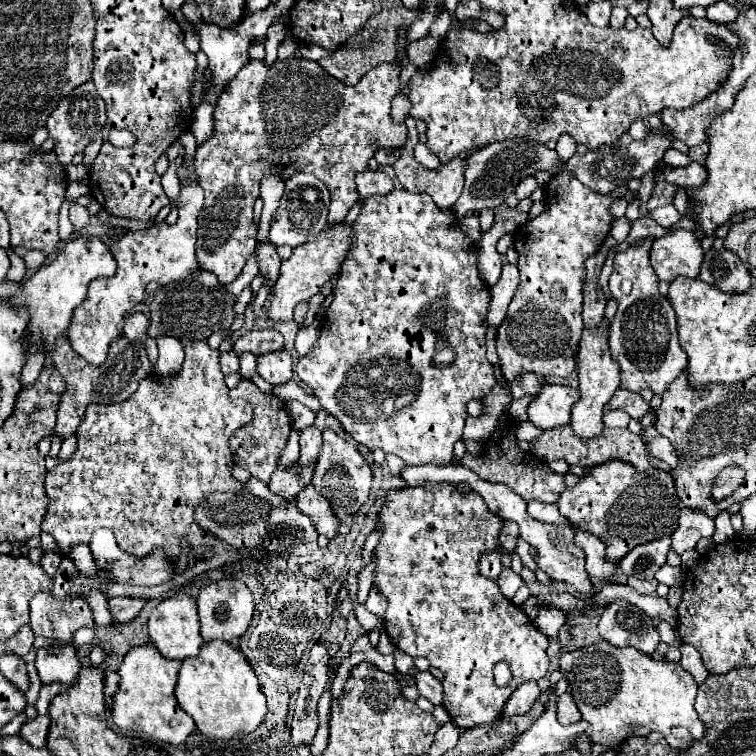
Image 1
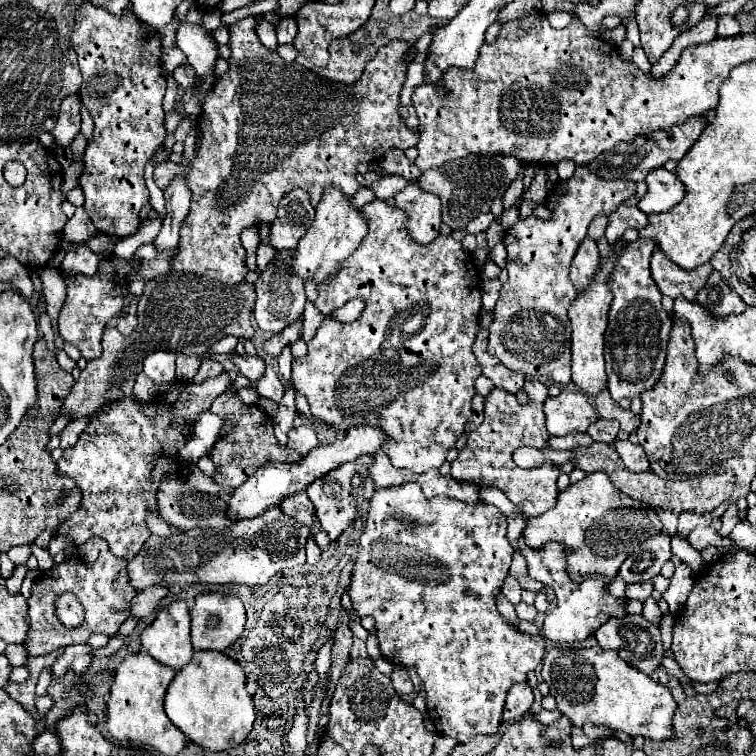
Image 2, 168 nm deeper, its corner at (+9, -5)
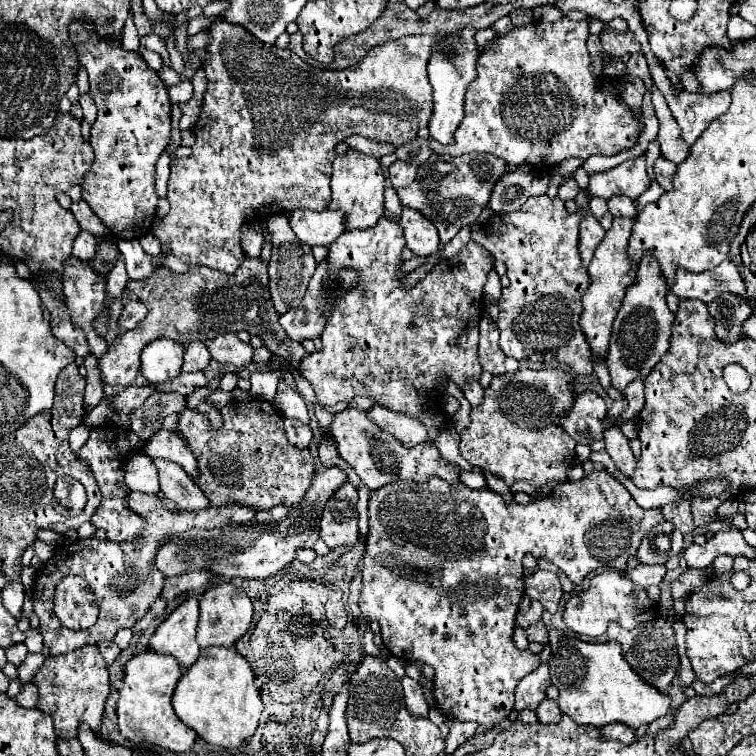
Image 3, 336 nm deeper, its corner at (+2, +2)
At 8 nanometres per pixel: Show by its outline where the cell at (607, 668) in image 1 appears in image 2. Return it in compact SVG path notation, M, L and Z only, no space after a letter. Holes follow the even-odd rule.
M552 648L542 660L542 678L550 686L550 694L558 702L558 710L572 724L592 722L596 726L644 736L652 740L668 740L674 736L672 718L678 708L668 686L642 674L624 662L616 650L594 648Z

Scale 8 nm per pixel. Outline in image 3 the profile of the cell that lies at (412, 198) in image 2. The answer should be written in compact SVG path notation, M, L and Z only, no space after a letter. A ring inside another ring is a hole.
M403 209L403 233L407 249L411 249L415 257L429 257L437 251L439 235L435 233L435 225L425 221L415 209Z

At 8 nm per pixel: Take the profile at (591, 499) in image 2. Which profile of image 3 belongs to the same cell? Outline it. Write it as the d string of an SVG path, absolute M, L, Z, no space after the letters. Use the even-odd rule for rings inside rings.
M593 471L577 483L565 481L563 485L555 487L553 493L547 495L545 499L535 499L535 501L529 501L527 505L519 505L515 501L505 503L499 493L495 493L487 487L473 491L463 483L451 485L437 477L429 479L427 483L399 481L395 485L385 485L383 489L373 491L369 497L369 535L367 535L367 549L363 555L363 569L361 569L363 571L363 589L359 595L359 609L367 621L379 621L383 643L395 657L399 657L399 659L405 657L407 661L423 661L435 669L435 681L433 681L435 691L433 693L435 693L437 705L443 715L447 715L451 719L459 719L459 721L475 721L479 725L493 727L493 725L499 725L505 717L509 717L509 713L513 711L513 703L515 703L513 691L515 691L517 683L523 679L523 675L535 671L541 663L539 655L527 655L525 651L519 651L513 643L513 637L507 637L507 635L513 635L513 619L519 609L519 601L523 599L523 561L521 559L527 553L531 553L535 559L549 559L571 579L571 583L575 587L579 587L583 577L595 569L611 567L611 569L623 571L627 567L627 559L637 551L643 533L647 533L647 527L641 525L645 521L643 517L663 517L663 513L661 513L661 509L639 507L635 503L635 499L631 497L631 493L607 471ZM483 501L487 501L491 505L485 509ZM485 525L487 525L487 529L485 529Z

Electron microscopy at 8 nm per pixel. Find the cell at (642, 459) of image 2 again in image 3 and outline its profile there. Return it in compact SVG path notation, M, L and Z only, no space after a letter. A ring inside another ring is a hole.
M619 427L607 429L607 433L605 433L603 439L605 439L605 451L611 455L611 459L613 459L615 465L617 465L617 469L619 469L623 475L631 477L631 473L633 473L637 461L635 461L631 449L629 449L629 439L621 433Z

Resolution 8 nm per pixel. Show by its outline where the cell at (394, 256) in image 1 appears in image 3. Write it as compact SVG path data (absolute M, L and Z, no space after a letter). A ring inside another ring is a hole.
M381 217L375 227L363 231L347 231L343 233L343 237L339 237L339 241L335 241L335 245L331 245L331 273L339 273L339 269L351 267L359 271L361 283L351 293L343 293L339 305L335 305L335 313L327 319L327 325L321 333L323 349L307 355L299 369L301 375L311 383L323 407L331 407L337 401L351 401L355 395L365 395L387 409L419 417L423 425L427 425L429 443L433 443L439 427L447 421L437 401L441 395L435 381L441 379L443 373L447 373L447 377L461 387L467 377L479 379L483 371L477 361L477 325L483 309L483 285L487 281L489 271L493 269L493 259L485 247L477 245L475 241L469 241L459 255L443 259L419 285L415 285L413 289L403 289L401 281L397 279L403 243L405 237L401 225L395 219ZM425 407L433 411L433 417L429 417L423 411Z

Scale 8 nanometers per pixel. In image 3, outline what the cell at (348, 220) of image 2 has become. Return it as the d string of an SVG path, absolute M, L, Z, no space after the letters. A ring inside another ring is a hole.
M349 149L345 155L337 155L331 175L331 205L329 209L341 209L347 217L347 231L373 227L383 217L383 191L385 175L377 157L365 155L357 149Z

